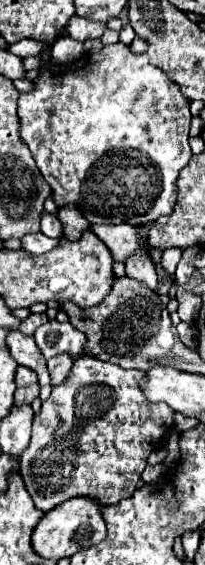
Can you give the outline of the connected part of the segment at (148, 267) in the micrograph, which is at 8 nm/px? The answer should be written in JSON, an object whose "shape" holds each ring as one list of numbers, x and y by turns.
{"shape":[[132,254,132,258,128,258,128,262,124,262,124,266,126,266,126,274,130,278,136,278,136,280,148,284,152,290,156,290,158,278,156,278,154,264,150,262,148,254]]}

